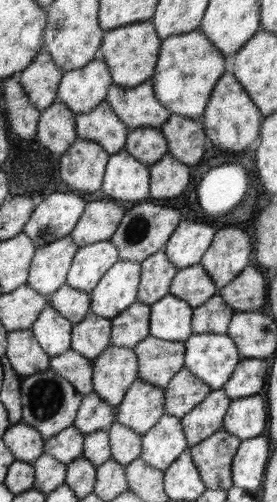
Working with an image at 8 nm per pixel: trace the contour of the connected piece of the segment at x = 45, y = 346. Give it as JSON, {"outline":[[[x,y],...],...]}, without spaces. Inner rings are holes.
{"outline":[[[49,302],[46,308],[32,323],[31,329],[36,341],[48,356],[56,356],[70,349],[72,342],[72,324],[64,318]]]}

